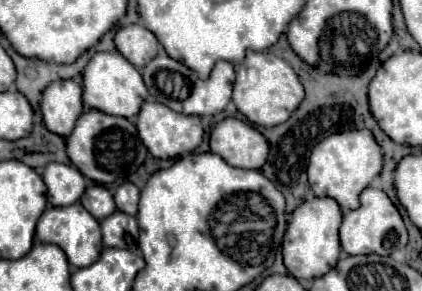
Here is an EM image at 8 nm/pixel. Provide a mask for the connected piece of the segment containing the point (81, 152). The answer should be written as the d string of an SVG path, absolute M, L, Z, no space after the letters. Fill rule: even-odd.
M89 110L79 116L71 136L67 142L67 156L71 158L73 166L89 180L111 184L111 182L123 182L129 174L133 174L147 156L147 148L143 146L137 126L129 122L127 118L109 116L99 110Z

